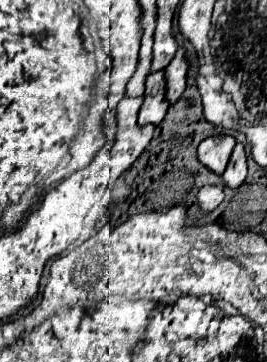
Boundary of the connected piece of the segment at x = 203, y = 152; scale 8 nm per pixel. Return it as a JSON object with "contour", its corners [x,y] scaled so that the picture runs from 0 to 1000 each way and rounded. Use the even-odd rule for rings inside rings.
{"contour":[[[798,376],[798,381],[775,381],[745,398],[738,436],[798,481],[828,486],[850,464],[850,448],[858,448],[858,431],[865,431],[873,409],[880,409],[880,381],[873,376]]]}

